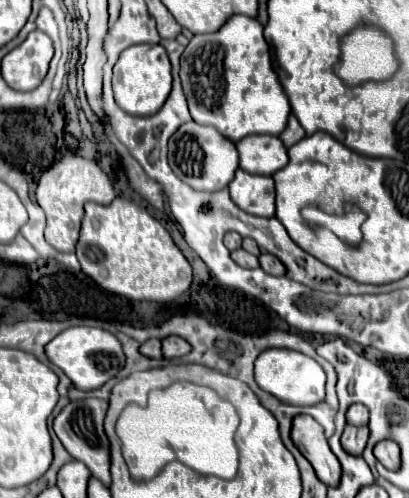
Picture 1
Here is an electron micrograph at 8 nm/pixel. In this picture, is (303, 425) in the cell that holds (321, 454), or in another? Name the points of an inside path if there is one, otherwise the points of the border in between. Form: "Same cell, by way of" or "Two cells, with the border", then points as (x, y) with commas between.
Same cell, by way of (307, 440)

